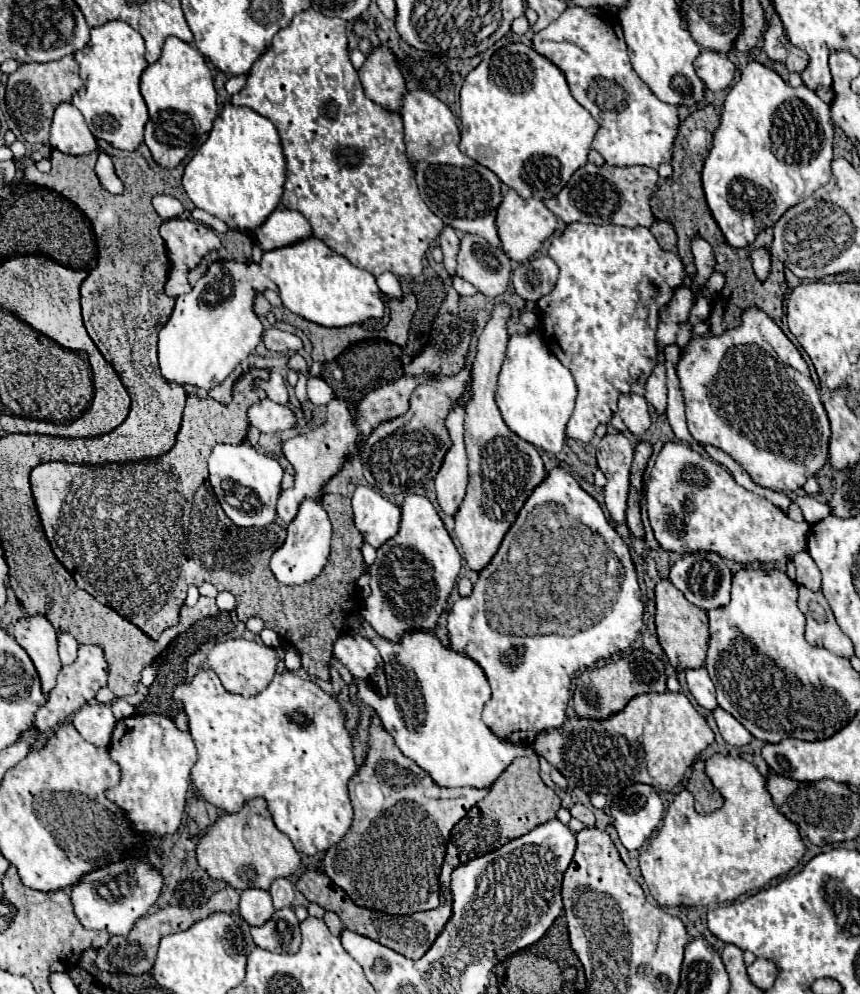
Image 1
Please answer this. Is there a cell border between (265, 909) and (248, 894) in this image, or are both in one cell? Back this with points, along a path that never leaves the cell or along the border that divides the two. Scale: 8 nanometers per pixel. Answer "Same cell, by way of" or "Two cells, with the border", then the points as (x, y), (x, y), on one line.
Same cell, by way of (259, 899)

